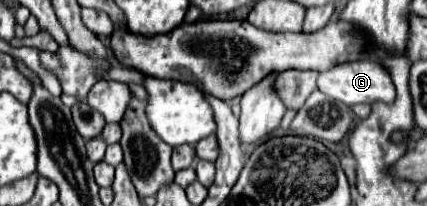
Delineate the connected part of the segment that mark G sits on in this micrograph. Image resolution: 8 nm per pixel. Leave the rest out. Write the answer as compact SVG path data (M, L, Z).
M353 60L353 62L337 64L329 70L319 72L317 90L347 106L373 104L375 100L393 100L395 98L395 86L391 84L391 76L387 76L387 70L379 68L379 64L375 64L375 60Z

